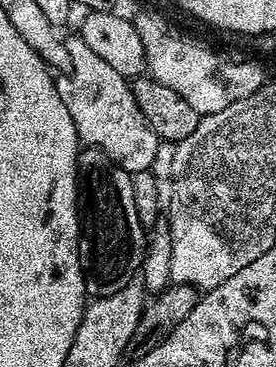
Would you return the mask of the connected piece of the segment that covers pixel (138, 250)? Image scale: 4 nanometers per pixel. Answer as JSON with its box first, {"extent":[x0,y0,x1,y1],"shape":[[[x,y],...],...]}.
{"extent":[77,147,148,298],"shape":[[[90,147],[80,148],[77,159],[77,179],[79,181],[79,219],[81,232],[79,235],[79,258],[83,264],[83,282],[87,288],[88,298],[108,297],[130,281],[140,276],[143,258],[147,251],[148,234],[141,219],[137,219],[137,206],[133,203],[133,183],[131,174],[126,173],[105,151]]]}

